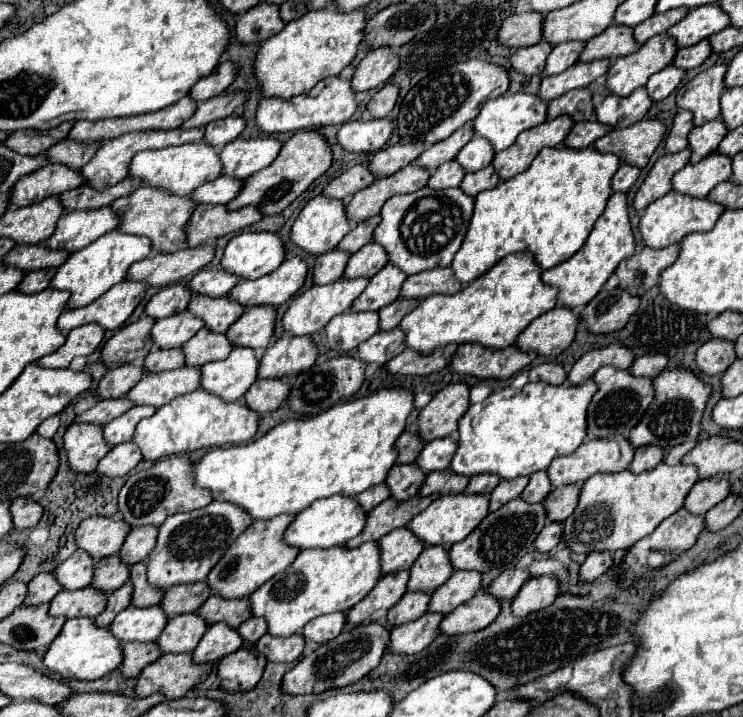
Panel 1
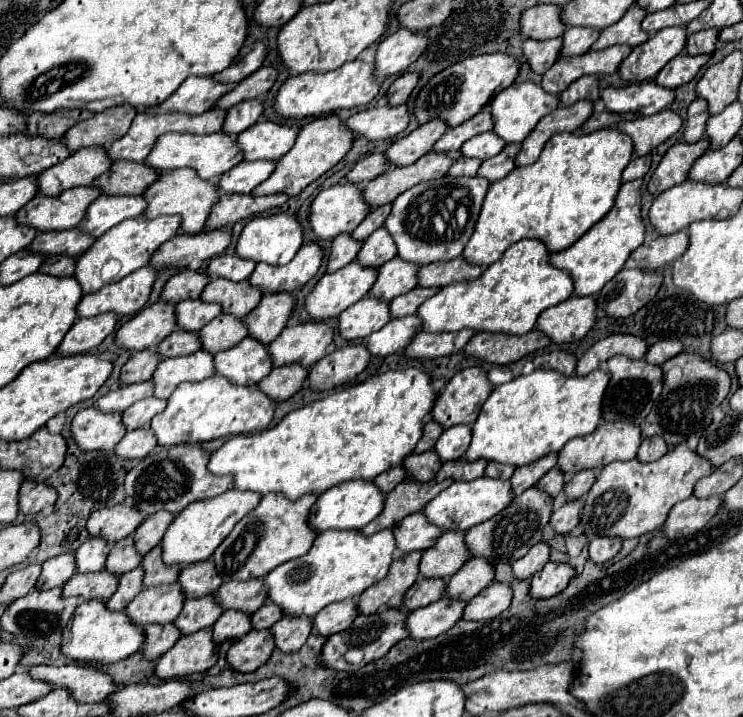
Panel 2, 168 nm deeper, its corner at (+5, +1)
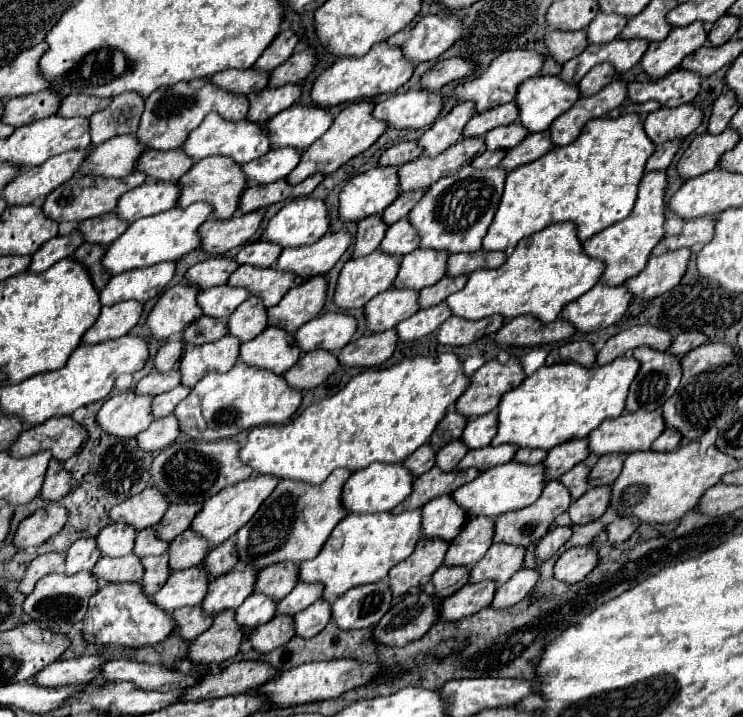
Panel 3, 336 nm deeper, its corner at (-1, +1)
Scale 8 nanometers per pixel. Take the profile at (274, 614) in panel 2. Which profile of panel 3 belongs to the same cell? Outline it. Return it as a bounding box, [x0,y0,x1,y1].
[278,583,320,615]

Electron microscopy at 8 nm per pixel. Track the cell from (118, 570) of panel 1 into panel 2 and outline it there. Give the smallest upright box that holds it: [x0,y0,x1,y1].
[104,537,142,575]

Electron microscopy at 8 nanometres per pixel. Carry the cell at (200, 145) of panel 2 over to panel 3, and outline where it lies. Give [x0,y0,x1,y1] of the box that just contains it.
[184,113,270,165]

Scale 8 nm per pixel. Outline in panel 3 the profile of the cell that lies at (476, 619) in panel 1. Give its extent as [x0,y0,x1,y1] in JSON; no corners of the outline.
[492,569,540,609]

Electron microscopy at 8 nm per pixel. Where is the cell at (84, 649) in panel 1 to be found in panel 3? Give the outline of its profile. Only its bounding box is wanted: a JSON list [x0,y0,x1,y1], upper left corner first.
[84,583,176,647]

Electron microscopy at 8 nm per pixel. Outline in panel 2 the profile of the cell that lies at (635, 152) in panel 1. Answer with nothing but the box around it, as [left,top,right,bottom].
[618,111,682,155]

